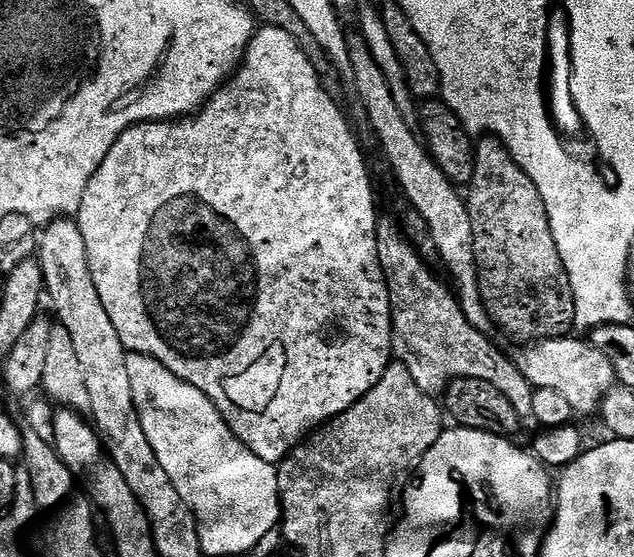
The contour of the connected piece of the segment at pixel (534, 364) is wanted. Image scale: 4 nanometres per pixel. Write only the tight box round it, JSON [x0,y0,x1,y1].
[515,336,618,413]

